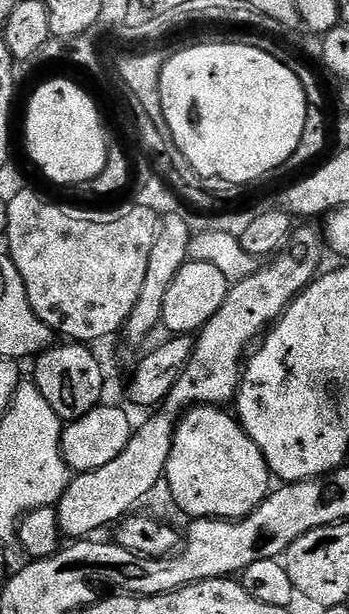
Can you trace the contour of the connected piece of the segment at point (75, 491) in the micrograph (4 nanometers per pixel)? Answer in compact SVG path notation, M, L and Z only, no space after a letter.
M314 224L299 225L290 236L288 248L271 257L247 279L231 285L228 296L224 296L224 304L220 304L220 312L216 312L206 327L198 331L192 356L166 398L164 408L151 413L154 415L139 430L137 427L133 431L124 452L120 452L112 464L104 464L104 468L87 474L75 473L71 477L56 507L58 523L67 539L82 540L93 535L90 534L93 530L121 523L137 507L134 506L137 502L144 501L160 486L166 473L166 461L172 452L174 428L180 415L187 408L222 408L227 405L225 402L235 401L238 383L242 380L244 359L252 343L267 329L268 324L273 324L290 307L292 299L314 281L320 270L318 265L322 262L322 252L323 231Z

